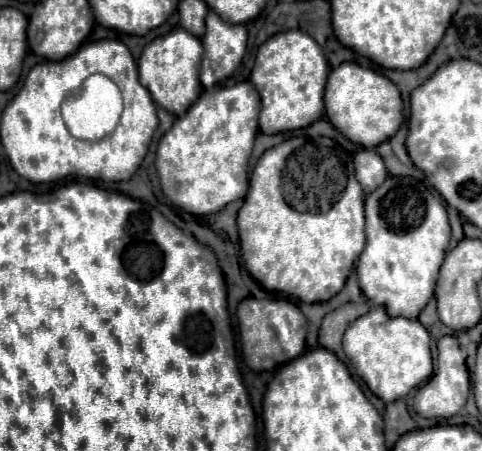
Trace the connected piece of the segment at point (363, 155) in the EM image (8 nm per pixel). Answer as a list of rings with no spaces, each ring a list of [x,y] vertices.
[[[360,150],[354,156],[354,168],[364,194],[376,190],[376,186],[380,186],[380,182],[384,182],[384,178],[388,176],[384,160],[374,150]]]

